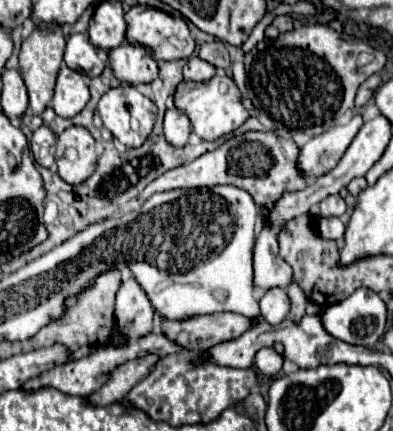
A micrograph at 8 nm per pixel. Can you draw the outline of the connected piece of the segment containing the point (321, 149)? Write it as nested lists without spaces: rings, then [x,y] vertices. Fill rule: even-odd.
[[[353,116],[345,126],[335,126],[309,140],[297,158],[297,170],[303,174],[303,178],[313,180],[331,172],[353,142],[361,124],[363,118]]]

